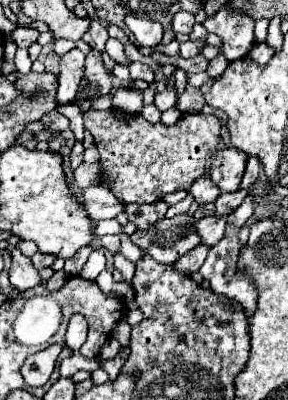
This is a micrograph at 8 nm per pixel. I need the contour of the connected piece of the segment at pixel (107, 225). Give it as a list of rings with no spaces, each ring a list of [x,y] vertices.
[[[99,220],[95,222],[95,234],[105,236],[105,234],[119,234],[121,224],[117,220]]]

